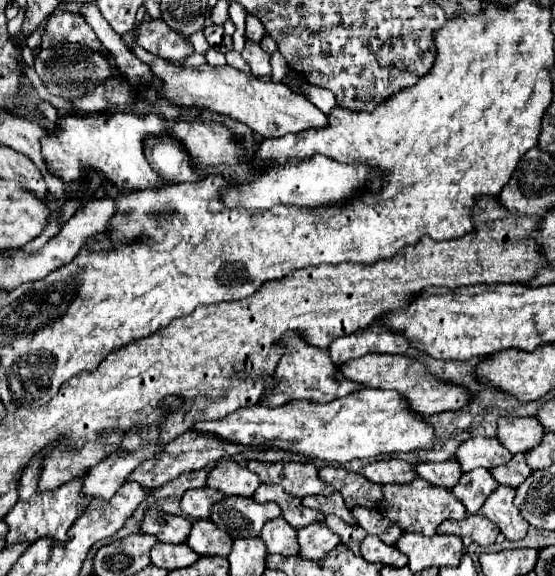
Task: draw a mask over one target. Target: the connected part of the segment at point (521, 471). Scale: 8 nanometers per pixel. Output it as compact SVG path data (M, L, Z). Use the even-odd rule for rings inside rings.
M518 453L518 455L514 455L510 459L510 463L490 469L490 473L500 485L518 487L518 485L522 485L526 481L526 477L532 473L532 469L526 465L526 457L522 453Z

